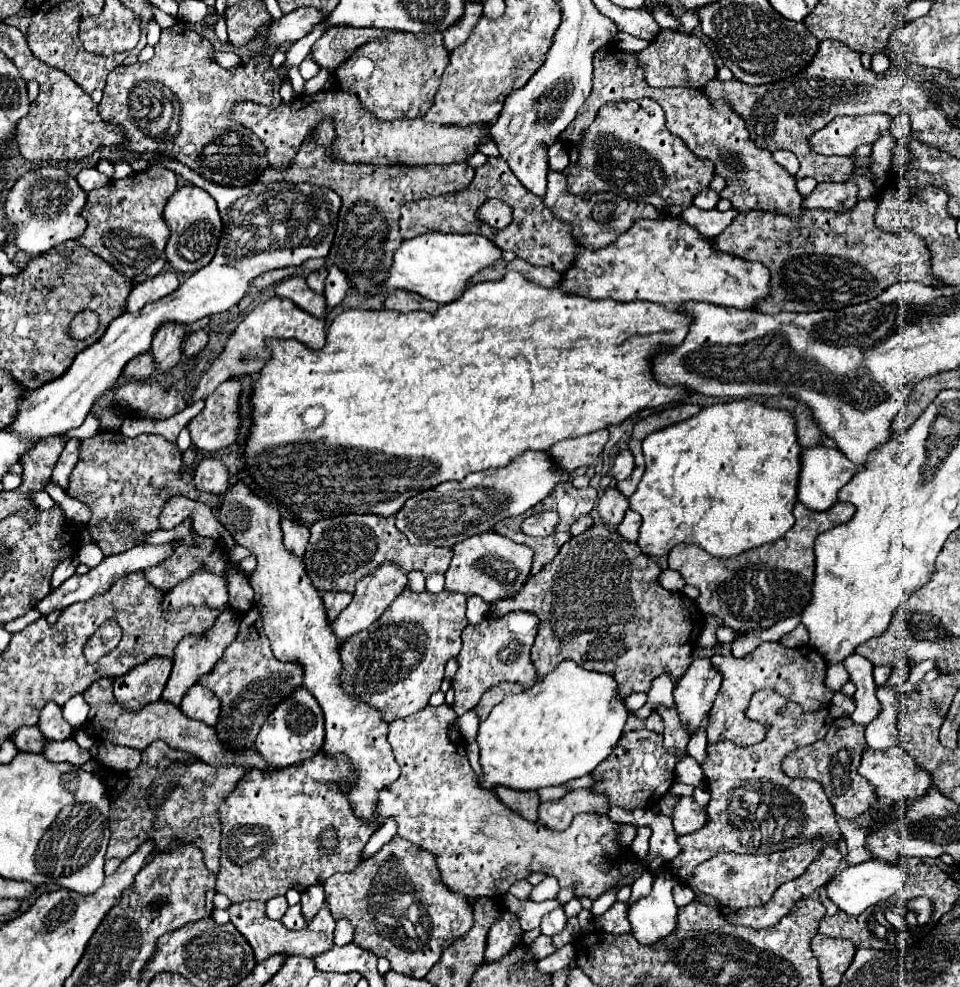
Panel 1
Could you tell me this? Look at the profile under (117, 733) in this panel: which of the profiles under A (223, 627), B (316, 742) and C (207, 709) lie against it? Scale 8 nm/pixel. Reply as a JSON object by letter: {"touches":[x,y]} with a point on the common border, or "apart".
{"A":{"touches":[170,702]},"B":{"touches":[262,757]},"C":{"touches":[194,719]}}

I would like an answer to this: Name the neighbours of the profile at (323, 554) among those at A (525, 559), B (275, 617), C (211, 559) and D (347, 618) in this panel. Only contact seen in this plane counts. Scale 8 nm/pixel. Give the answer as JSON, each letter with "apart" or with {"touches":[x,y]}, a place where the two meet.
{"A":{"touches":[450,560]},"B":{"touches":[310,578]},"C":"apart","D":{"touches":[377,569]}}

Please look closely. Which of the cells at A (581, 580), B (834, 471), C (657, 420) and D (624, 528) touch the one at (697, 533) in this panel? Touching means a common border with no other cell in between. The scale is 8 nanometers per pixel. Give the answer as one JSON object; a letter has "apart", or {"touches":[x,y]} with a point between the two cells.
{"A":{"touches":[643,551]},"B":{"touches":[798,475]},"C":{"touches":[660,429]},"D":{"touches":[640,524]}}

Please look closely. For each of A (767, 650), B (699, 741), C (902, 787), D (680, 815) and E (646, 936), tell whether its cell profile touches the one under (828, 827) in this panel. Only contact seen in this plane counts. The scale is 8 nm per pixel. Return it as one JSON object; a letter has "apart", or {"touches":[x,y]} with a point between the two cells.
{"A":{"touches":[782,697]},"B":{"touches":[706,753]},"C":"apart","D":{"touches":[699,827]},"E":{"touches":[672,873]}}

